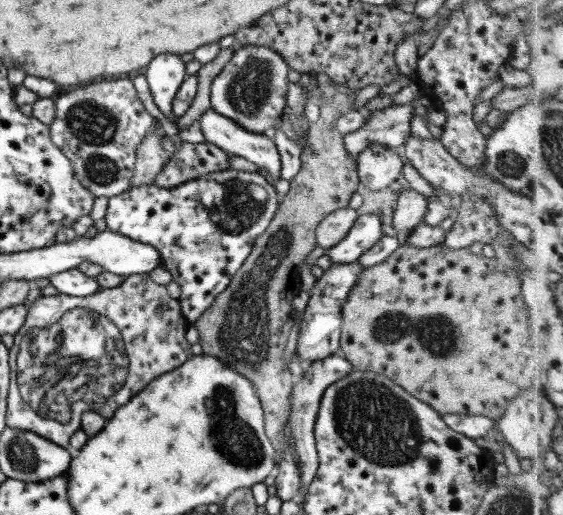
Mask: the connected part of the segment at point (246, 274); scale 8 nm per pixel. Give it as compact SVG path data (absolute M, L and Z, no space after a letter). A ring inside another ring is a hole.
M337 93L329 103L319 102L318 119L309 123L308 136L304 137L299 155L299 170L292 179L288 180L289 189L279 200L268 227L254 239L248 257L242 261L242 265L233 274L232 281L228 283L226 289L220 291L212 301L212 305L192 323L198 330L197 343L202 347L202 352L212 358L217 358L224 366L228 366L237 375L252 383L254 394L263 412L265 434L274 448L275 466L282 458L282 447L278 440L282 440L282 426L284 426L284 422L287 422L291 391L296 385L296 381L292 381L292 375L284 363L284 348L294 322L292 299L300 291L300 267L306 259L306 255L317 246L314 241L316 225L335 209L346 208L350 196L356 192L356 187L359 185L357 159L352 159L346 153L343 136L333 130L334 121L352 109L353 101L352 97L348 97L344 93Z

